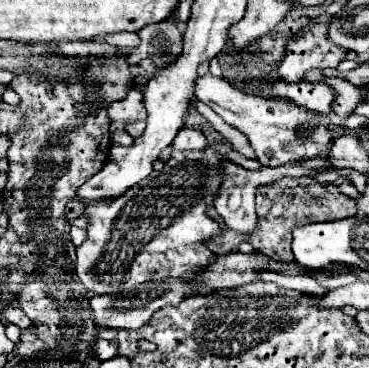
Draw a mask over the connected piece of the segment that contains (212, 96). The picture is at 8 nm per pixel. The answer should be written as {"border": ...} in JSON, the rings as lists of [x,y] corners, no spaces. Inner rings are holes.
{"border":[[[207,73],[205,77],[197,77],[195,81],[195,97],[209,105],[217,115],[221,115],[231,127],[239,129],[251,143],[251,147],[257,153],[257,159],[263,165],[287,165],[287,163],[301,163],[319,157],[325,153],[335,133],[325,127],[305,127],[305,125],[293,125],[295,119],[309,119],[309,111],[305,107],[299,107],[291,99],[265,99],[259,95],[249,95],[239,89],[235,89],[231,83],[227,83],[223,77],[213,77]]]}

